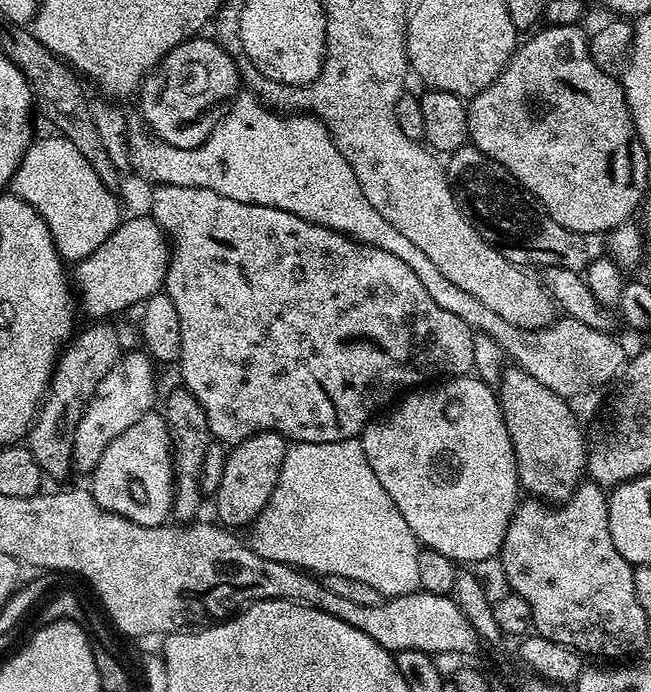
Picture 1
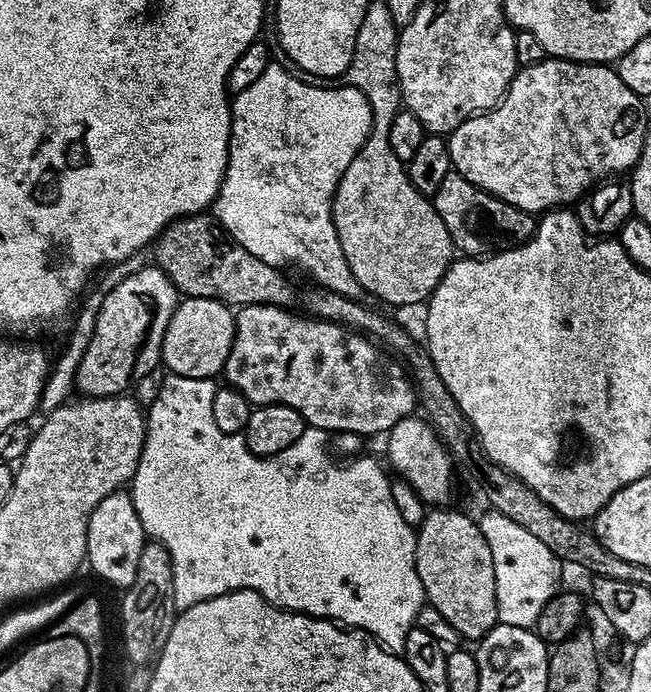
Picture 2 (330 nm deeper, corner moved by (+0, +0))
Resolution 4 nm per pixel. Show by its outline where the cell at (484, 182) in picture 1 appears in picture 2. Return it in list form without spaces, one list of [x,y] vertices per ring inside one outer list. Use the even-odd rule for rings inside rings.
[[[451,170],[442,179],[431,202],[436,207],[438,218],[446,222],[446,230],[450,230],[453,245],[459,251],[461,248],[464,251],[461,253],[468,258],[479,258],[493,252],[504,252],[507,248],[516,248],[525,244],[536,232],[538,220],[533,213],[524,212],[510,202],[498,199],[494,194],[483,192],[455,170]]]

